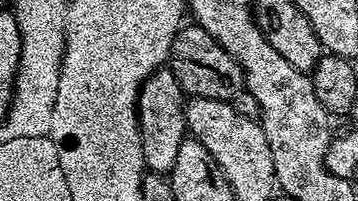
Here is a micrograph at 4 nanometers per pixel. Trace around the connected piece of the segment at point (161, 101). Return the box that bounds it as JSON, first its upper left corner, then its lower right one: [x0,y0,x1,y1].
[138,67,189,173]

